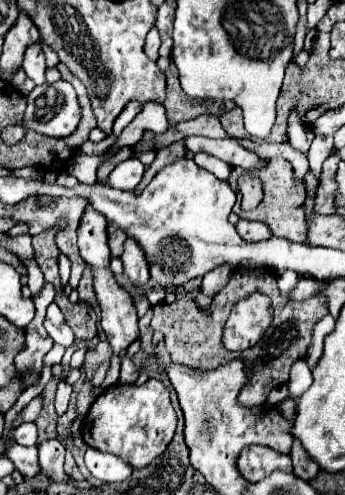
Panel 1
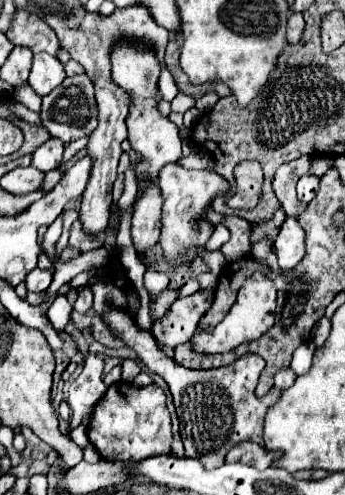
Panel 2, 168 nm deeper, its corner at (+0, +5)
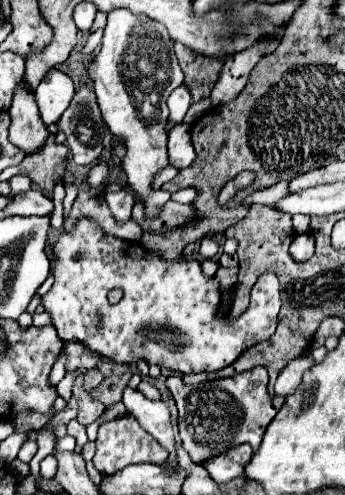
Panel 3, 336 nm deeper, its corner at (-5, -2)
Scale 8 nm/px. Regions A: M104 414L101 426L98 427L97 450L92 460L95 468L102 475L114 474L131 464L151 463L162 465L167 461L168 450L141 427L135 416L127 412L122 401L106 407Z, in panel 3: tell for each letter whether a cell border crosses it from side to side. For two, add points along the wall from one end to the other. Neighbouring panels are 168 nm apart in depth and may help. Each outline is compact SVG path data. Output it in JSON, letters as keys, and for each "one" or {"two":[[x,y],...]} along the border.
{"A":{"two":[[128,413],[114,419],[101,424]]}}

